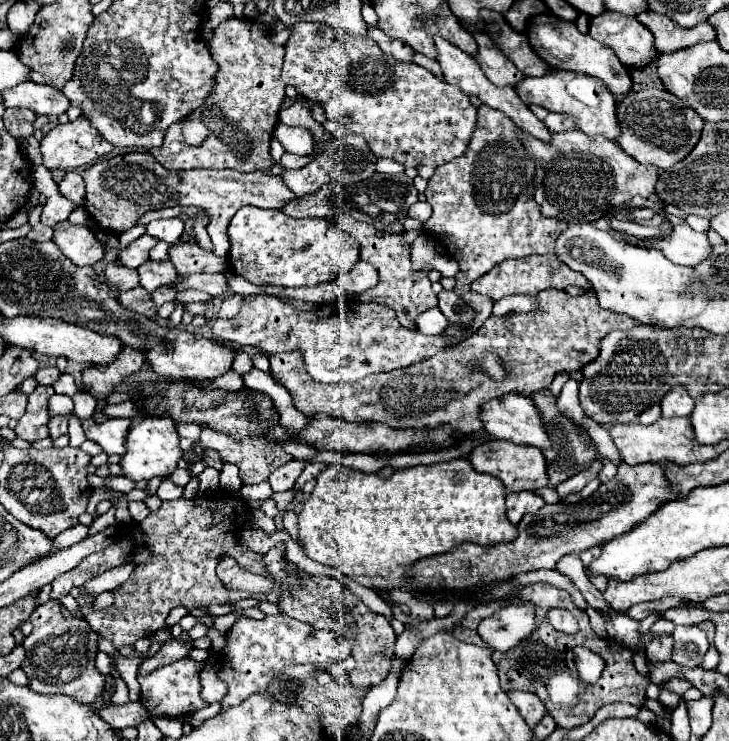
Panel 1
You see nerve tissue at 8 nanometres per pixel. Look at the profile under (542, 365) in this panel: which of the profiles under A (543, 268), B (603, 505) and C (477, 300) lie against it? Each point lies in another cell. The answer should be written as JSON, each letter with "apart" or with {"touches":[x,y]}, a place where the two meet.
{"A":{"touches":[549,288]},"B":"apart","C":{"touches":[483,322]}}

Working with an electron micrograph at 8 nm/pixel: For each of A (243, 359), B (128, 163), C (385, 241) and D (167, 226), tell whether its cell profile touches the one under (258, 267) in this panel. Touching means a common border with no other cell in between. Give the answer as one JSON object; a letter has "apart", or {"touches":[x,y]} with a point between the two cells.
{"A":"apart","B":{"touches":[235,214]},"C":{"touches":[350,235]},"D":"apart"}

